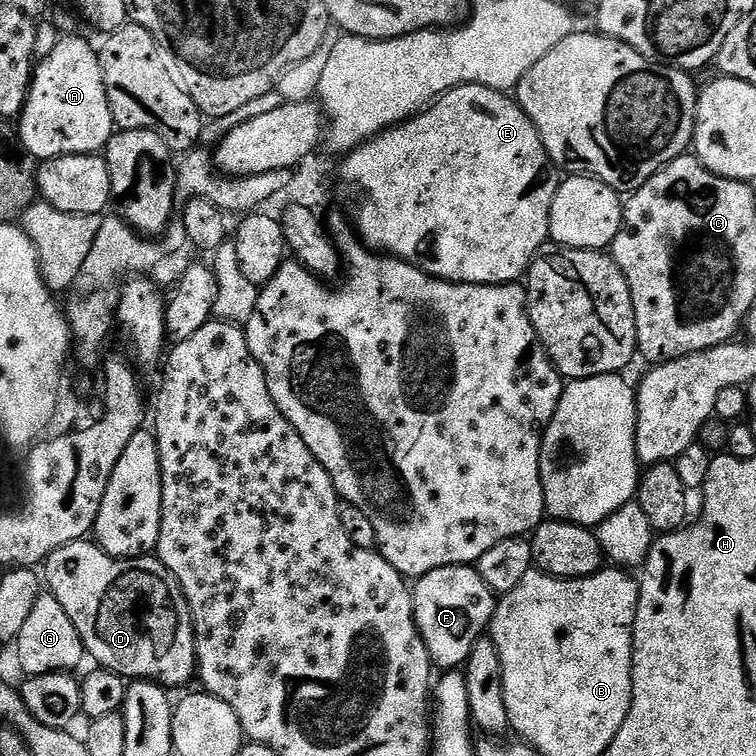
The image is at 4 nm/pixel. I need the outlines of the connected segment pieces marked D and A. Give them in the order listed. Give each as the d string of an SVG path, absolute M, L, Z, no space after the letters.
M85 538L54 550L54 554L50 554L42 565L42 580L47 591L54 598L58 598L58 606L62 606L62 610L66 610L66 614L70 614L70 622L74 622L74 630L78 630L78 634L82 638L85 653L91 659L93 656L100 663L97 665L101 669L117 672L119 676L123 676L125 681L128 682L155 680L157 684L163 684L169 690L175 690L175 688L180 688L183 684L188 684L191 680L194 680L197 675L196 631L192 625L192 611L186 602L184 591L181 590L179 582L174 578L174 574L170 574L170 570L166 570L166 566L159 558L147 555L137 556L134 560L118 560L114 556L107 556L91 539Z
M68 34L53 46L44 61L35 65L32 73L32 85L20 111L18 140L27 155L35 156L37 161L52 160L56 156L73 156L74 154L100 154L108 147L114 135L112 111L108 101L108 87L104 85L104 75L100 58L95 47L91 48L80 34Z

